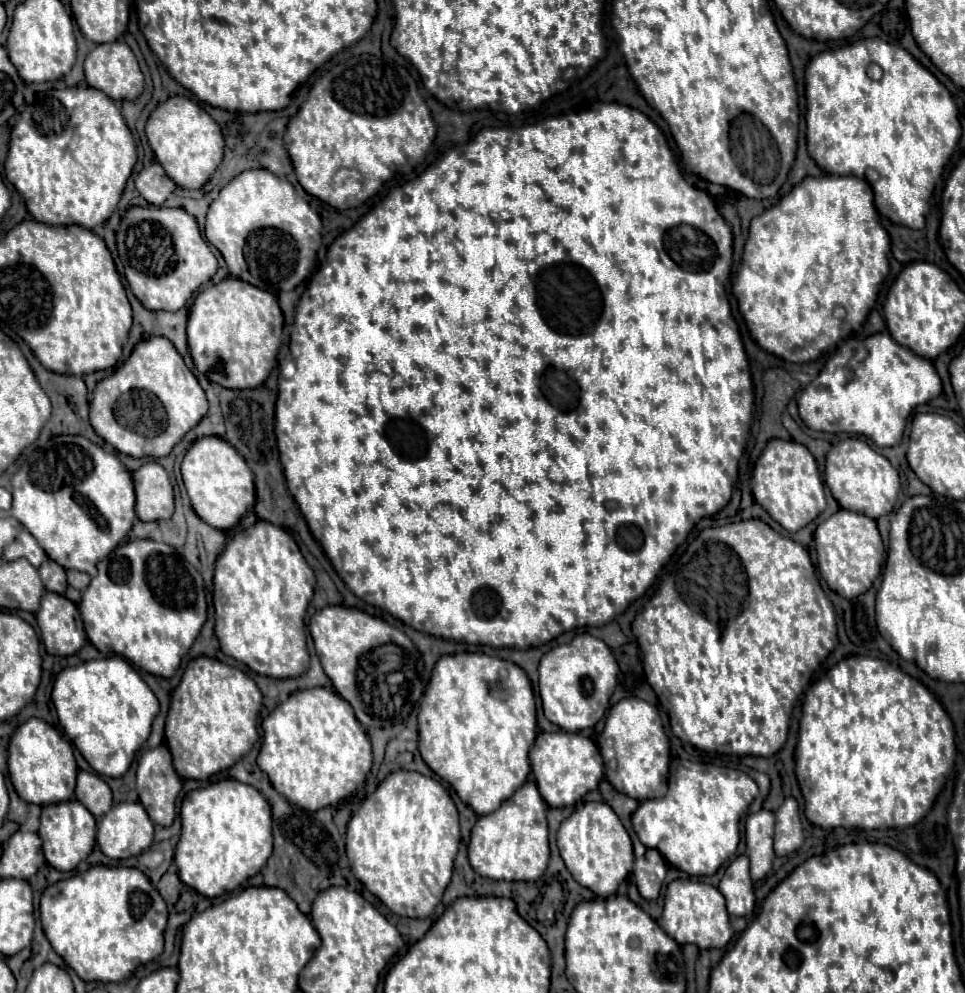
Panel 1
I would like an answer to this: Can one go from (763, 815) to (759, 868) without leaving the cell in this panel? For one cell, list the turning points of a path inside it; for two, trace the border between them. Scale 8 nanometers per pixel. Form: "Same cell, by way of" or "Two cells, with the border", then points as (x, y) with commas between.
Same cell, by way of (754, 820), (754, 848)

